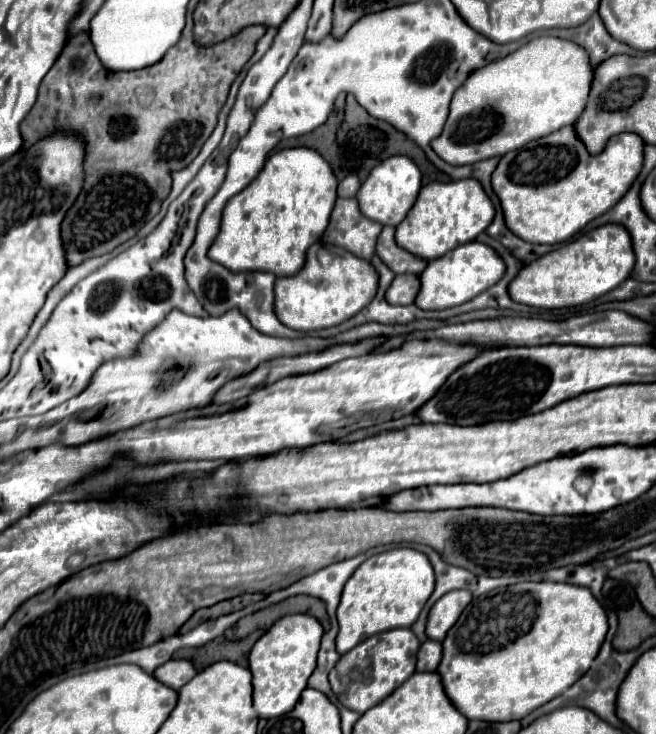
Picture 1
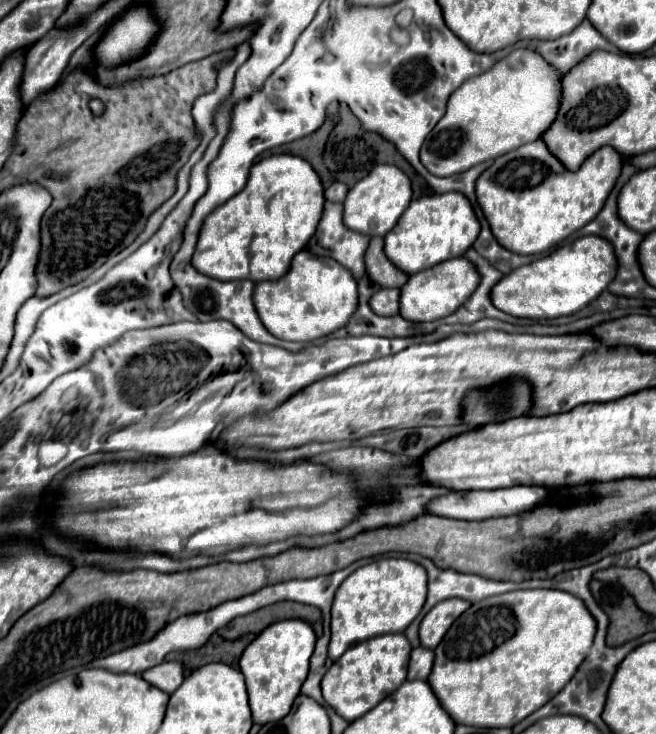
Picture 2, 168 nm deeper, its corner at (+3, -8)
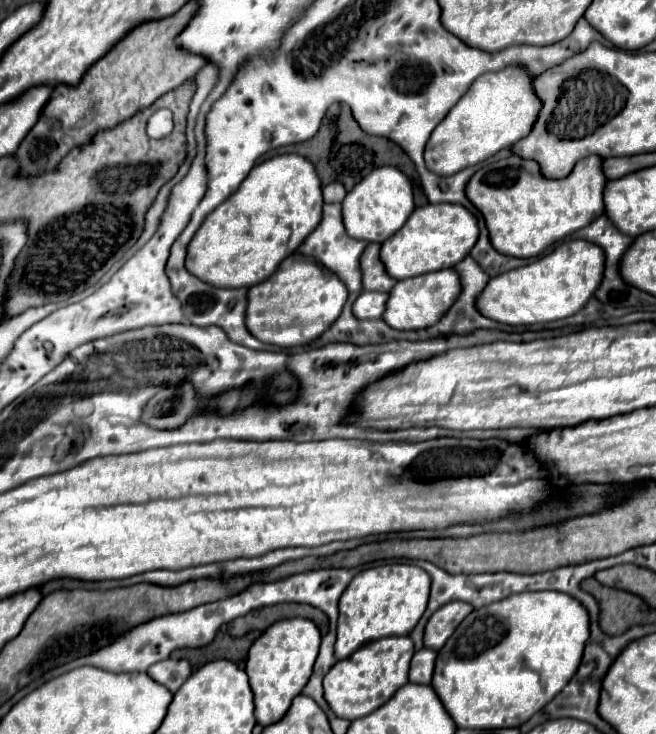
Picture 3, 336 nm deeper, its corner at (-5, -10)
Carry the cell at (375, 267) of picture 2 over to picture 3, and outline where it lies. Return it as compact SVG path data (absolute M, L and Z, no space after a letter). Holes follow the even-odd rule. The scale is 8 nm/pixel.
M368 244L362 258L360 258L360 268L362 268L362 288L364 290L376 290L376 292L390 292L396 280L392 280L384 264L380 262L380 244Z

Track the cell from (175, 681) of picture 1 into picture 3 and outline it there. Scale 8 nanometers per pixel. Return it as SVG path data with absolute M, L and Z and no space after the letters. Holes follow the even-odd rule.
M172 658L160 660L148 668L150 678L156 680L158 684L166 686L170 692L176 692L186 682L190 672L192 670L186 660L172 660Z

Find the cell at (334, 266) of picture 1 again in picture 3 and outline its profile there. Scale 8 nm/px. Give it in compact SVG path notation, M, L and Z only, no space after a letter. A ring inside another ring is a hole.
M298 252L290 254L266 282L248 288L248 306L244 322L248 332L264 344L274 344L282 348L302 346L316 340L322 332L336 322L344 304L348 300L348 290L342 286L336 274L320 268L320 264Z

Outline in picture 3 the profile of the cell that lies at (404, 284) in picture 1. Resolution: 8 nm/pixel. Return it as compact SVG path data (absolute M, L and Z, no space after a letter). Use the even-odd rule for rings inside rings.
M362 292L356 302L352 304L352 314L358 320L368 320L368 318L380 318L384 312L384 304L388 300L388 294L382 292Z

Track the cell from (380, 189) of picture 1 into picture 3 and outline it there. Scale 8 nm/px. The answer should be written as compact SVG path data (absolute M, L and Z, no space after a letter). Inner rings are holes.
M394 166L374 168L346 194L342 202L342 218L346 234L350 234L350 238L364 242L384 242L404 226L412 210L414 210L412 184L406 178L406 174L402 174Z

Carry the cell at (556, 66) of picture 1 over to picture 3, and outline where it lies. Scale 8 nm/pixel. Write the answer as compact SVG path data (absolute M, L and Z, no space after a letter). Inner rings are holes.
M514 66L476 78L460 102L434 128L424 152L426 168L440 176L450 176L524 138L536 120L536 110L540 110L540 102L528 90L528 78L532 76L526 70L516 70Z

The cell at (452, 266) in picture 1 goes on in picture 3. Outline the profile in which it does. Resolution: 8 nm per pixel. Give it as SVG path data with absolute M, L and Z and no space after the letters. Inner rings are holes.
M452 268L400 280L400 282L396 282L396 286L388 294L388 302L386 302L386 310L382 314L382 320L390 328L396 328L396 330L428 328L440 320L440 316L454 304L458 294L460 294L460 278Z

